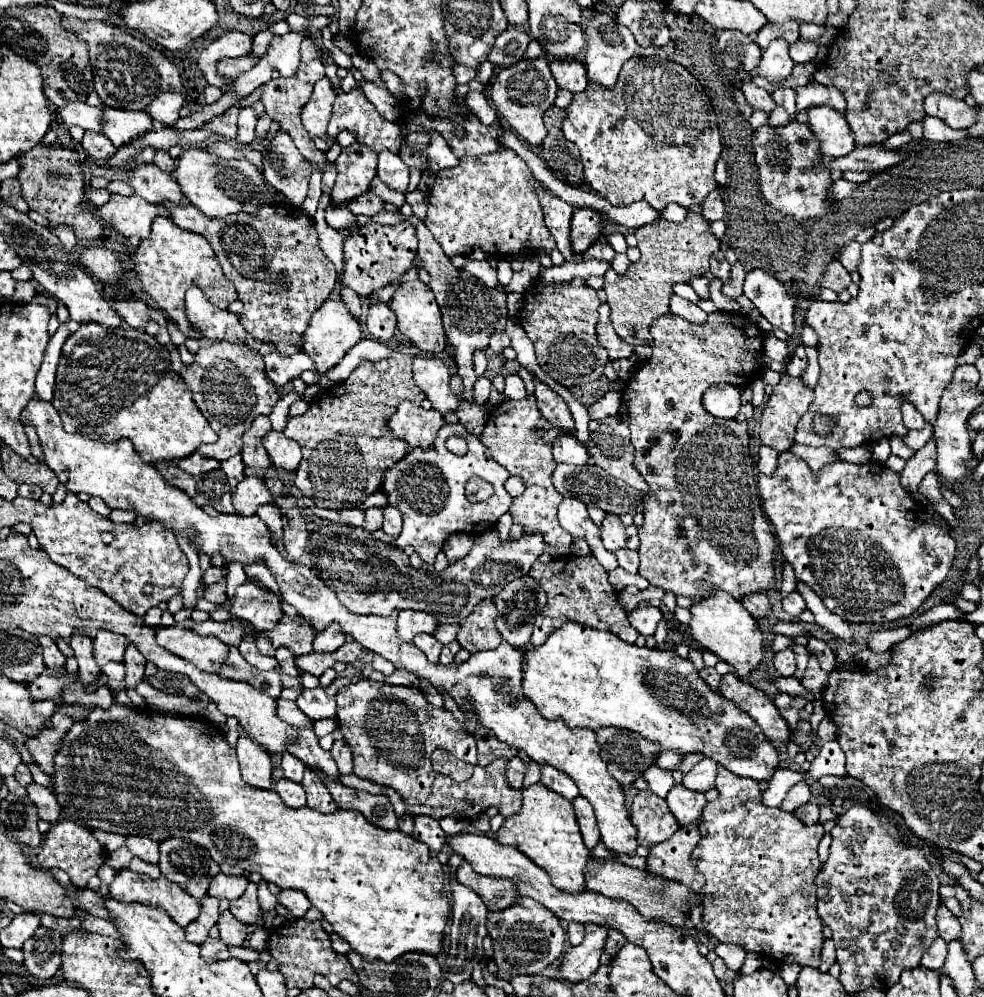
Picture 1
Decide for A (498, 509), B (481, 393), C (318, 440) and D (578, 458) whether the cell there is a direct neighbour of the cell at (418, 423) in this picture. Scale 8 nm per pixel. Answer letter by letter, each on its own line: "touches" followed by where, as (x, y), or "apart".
A: touches (434, 440)
B: apart
C: touches (391, 417)
D: apart

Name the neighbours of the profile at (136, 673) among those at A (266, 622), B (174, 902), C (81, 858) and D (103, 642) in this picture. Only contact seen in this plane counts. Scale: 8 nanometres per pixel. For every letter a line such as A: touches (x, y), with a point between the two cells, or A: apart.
A: apart
B: apart
C: apart
D: touches (124, 651)

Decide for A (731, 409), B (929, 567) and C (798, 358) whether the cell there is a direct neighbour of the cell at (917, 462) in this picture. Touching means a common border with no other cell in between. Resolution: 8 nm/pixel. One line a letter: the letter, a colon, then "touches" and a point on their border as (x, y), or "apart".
A: apart
B: touches (903, 486)
C: apart

